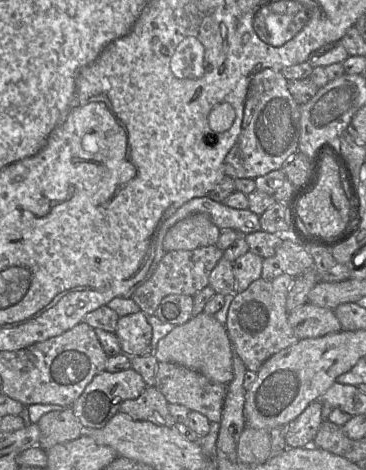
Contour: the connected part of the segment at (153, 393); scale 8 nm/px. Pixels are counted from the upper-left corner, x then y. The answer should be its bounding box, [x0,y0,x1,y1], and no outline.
[119,386,176,427]

